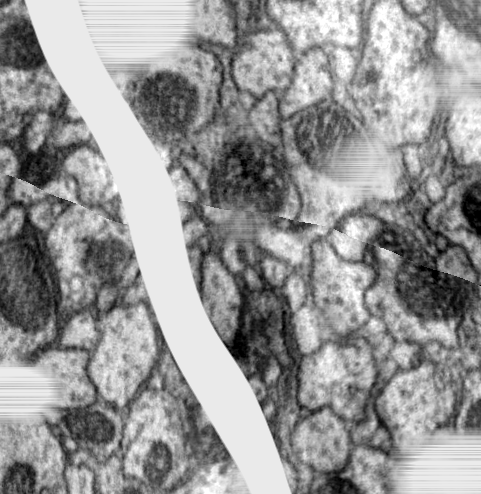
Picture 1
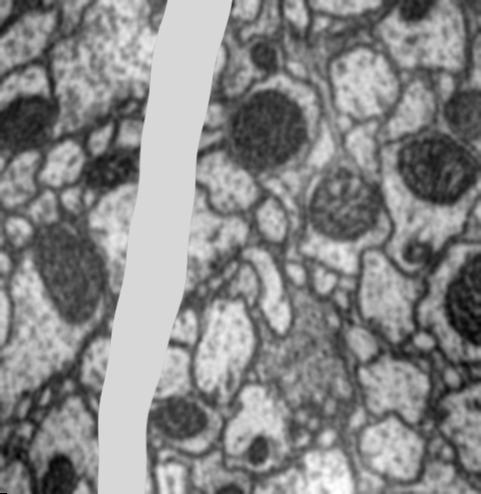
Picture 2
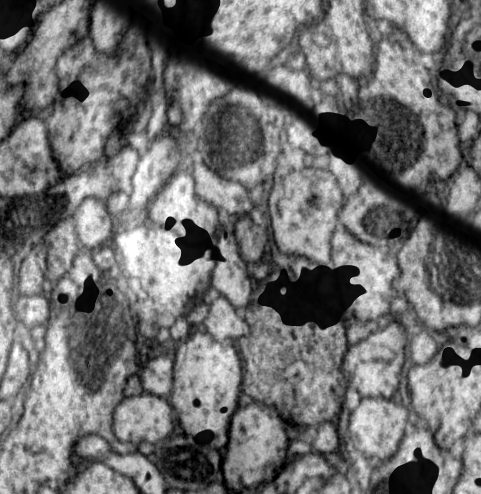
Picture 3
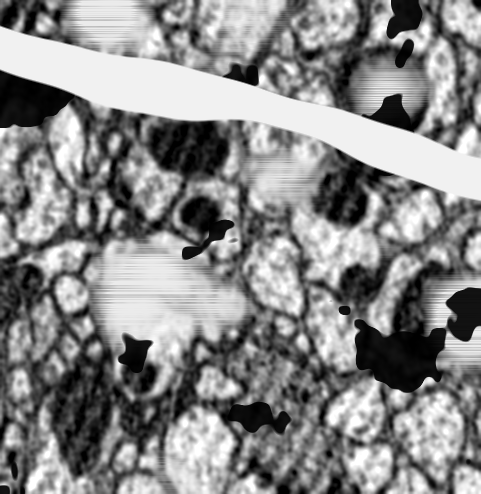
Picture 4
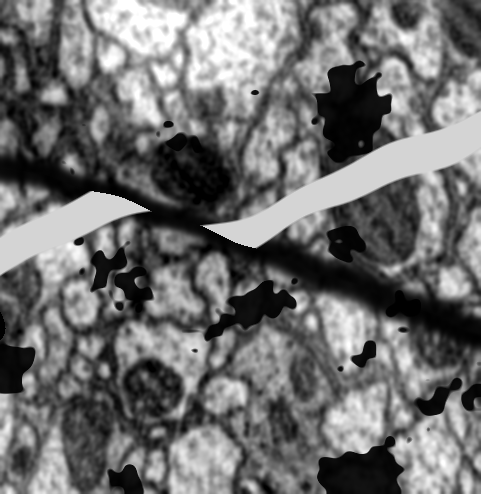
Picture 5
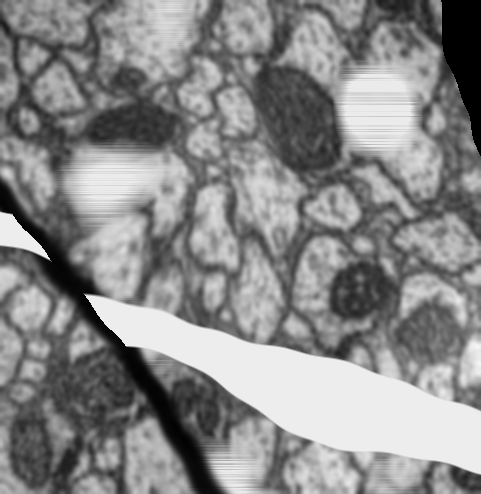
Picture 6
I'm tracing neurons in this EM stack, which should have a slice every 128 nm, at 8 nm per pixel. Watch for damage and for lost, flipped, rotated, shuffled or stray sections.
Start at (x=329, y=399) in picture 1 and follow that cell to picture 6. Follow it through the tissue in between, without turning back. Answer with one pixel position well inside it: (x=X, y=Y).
(x=251, y=448)

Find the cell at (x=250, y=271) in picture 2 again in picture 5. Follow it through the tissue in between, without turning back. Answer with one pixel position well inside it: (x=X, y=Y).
(x=221, y=397)

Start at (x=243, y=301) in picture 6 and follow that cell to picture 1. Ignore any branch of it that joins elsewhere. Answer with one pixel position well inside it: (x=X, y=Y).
(x=339, y=284)

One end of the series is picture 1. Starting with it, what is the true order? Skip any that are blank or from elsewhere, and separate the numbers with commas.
1, 2, 3, 4, 5, 6

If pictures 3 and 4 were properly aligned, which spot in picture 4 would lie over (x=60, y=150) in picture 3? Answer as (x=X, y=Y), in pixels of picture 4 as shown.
(x=34, y=228)

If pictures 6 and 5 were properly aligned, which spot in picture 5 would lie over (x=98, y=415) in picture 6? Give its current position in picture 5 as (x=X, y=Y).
(x=145, y=431)

